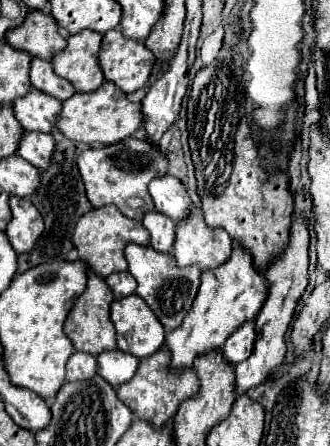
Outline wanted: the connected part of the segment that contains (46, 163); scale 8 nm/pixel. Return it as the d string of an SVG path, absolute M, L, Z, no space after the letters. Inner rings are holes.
M23 132L23 140L19 144L19 156L23 156L29 164L43 170L51 166L51 158L55 152L55 140L51 134L41 132Z

